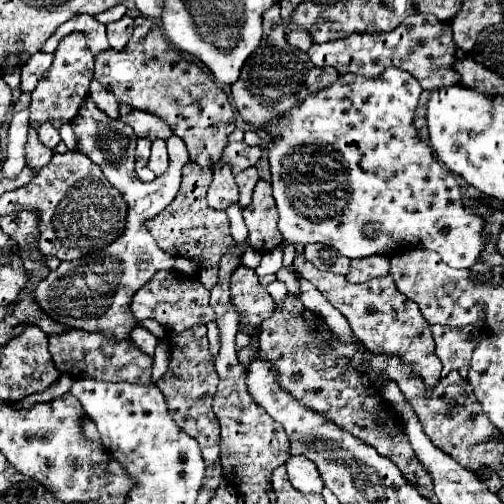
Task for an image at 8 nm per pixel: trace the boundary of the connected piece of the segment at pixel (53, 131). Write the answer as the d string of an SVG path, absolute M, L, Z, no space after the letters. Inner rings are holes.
M41 124L41 126L37 128L37 134L39 134L39 140L41 140L45 146L49 146L51 150L55 150L57 144L61 142L59 132L57 132L57 128L55 128L53 124Z

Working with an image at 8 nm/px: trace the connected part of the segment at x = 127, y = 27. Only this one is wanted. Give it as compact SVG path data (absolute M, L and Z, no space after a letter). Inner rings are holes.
M123 16L121 20L107 24L107 40L109 40L111 48L123 50L123 46L127 46L127 40L131 38L131 32L133 32L131 16Z

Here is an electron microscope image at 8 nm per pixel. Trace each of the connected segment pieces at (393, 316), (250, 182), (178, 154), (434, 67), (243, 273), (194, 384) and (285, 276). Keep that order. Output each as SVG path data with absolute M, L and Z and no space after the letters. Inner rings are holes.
M305 260L305 278L313 282L313 286L331 302L343 316L349 320L355 336L363 342L367 350L373 354L397 356L403 364L411 366L411 372L421 378L427 388L433 388L439 382L441 360L435 354L435 342L431 338L431 328L423 320L419 306L413 300L407 300L397 288L391 276L373 278L365 284L351 284L345 276L323 272Z
M251 166L251 168L241 170L241 172L235 176L235 180L237 180L239 192L241 192L241 194L239 194L239 204L241 204L241 208L245 208L245 206L251 202L253 186L255 186L257 180L259 180L259 176L257 176L257 168Z
M91 96L83 100L79 106L77 116L71 120L73 132L79 138L77 140L77 152L89 156L95 164L99 164L105 178L123 192L129 212L127 212L127 226L119 240L115 240L111 246L83 256L83 260L73 262L61 262L61 266L53 272L49 272L47 278L43 278L35 288L35 300L37 304L59 324L69 328L83 328L83 330L97 330L97 332L109 332L117 340L129 338L131 328L135 326L135 318L127 312L131 296L147 284L159 270L175 272L175 258L165 254L157 248L153 236L149 234L145 222L153 216L157 216L161 210L167 208L167 204L175 198L181 182L181 168L185 162L189 162L187 148L179 136L171 134L166 141L169 166L165 174L155 178L151 184L143 184L137 180L133 168L135 168L135 142L137 136L129 124L123 124L121 120L109 118L103 110L95 106Z
M415 14L409 16L409 24L399 24L391 32L351 34L343 40L333 40L331 44L313 44L307 54L319 68L333 66L339 74L359 74L365 78L375 78L383 68L397 66L413 74L425 90L433 90L459 84L459 74L451 68L455 62L455 48L449 22L443 24L441 20L435 20L435 16Z
M239 264L231 274L231 304L239 314L241 328L259 328L261 322L273 314L273 298L267 294L265 286L261 286L255 270L243 264Z
M193 326L183 332L171 332L169 342L177 342L171 346L171 362L167 372L157 380L159 390L163 392L167 406L173 414L173 420L183 428L185 434L193 436L203 452L203 460L207 468L219 462L219 422L211 410L211 400L217 388L217 372L215 372L215 358L209 352L207 344L207 328Z
M281 268L281 270L277 272L277 280L283 281L285 283L292 297L300 299L299 278L295 276L295 272L293 272L293 270L289 270L289 268Z

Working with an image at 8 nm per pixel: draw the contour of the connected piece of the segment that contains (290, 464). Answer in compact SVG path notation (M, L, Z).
M289 456L289 460L285 462L287 468L287 476L293 488L297 488L299 492L321 492L323 490L323 482L321 476L315 468L315 464L305 458L305 456Z

